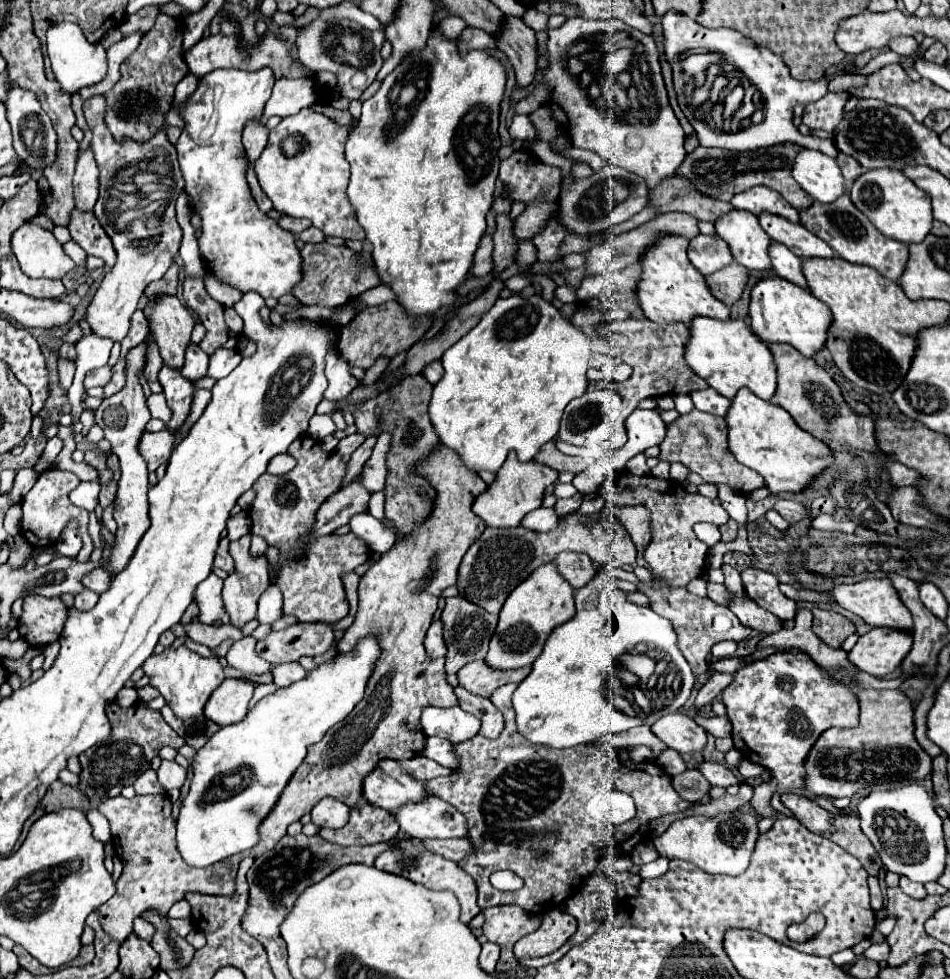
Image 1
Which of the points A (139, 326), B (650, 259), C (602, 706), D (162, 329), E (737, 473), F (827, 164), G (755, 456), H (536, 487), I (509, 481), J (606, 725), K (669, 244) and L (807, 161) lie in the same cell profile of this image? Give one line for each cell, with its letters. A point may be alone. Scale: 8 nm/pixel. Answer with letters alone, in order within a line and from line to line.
A
B K
C J
D
E
F L
G
H I

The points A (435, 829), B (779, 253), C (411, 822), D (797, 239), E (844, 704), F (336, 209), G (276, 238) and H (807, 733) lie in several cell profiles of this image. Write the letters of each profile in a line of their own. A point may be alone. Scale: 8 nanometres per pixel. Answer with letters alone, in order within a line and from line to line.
A C
B
D
E H
F
G

